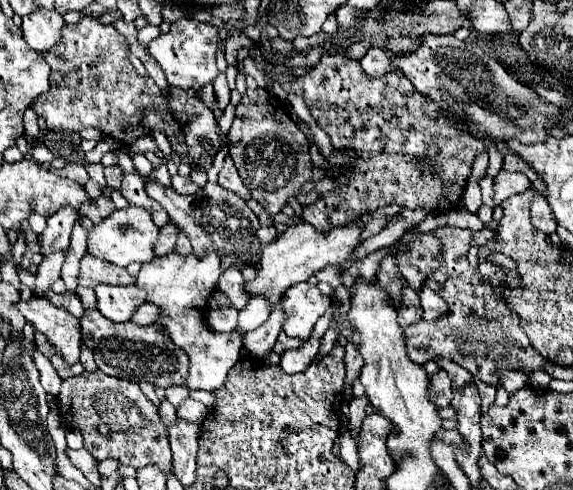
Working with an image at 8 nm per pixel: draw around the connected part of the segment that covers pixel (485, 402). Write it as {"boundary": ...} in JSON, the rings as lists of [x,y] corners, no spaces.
{"boundary":[[[473,377],[475,383],[477,383],[477,389],[481,398],[481,411],[487,413],[489,405],[495,401],[495,387],[493,385],[485,385],[483,381],[479,381],[478,377]]]}

